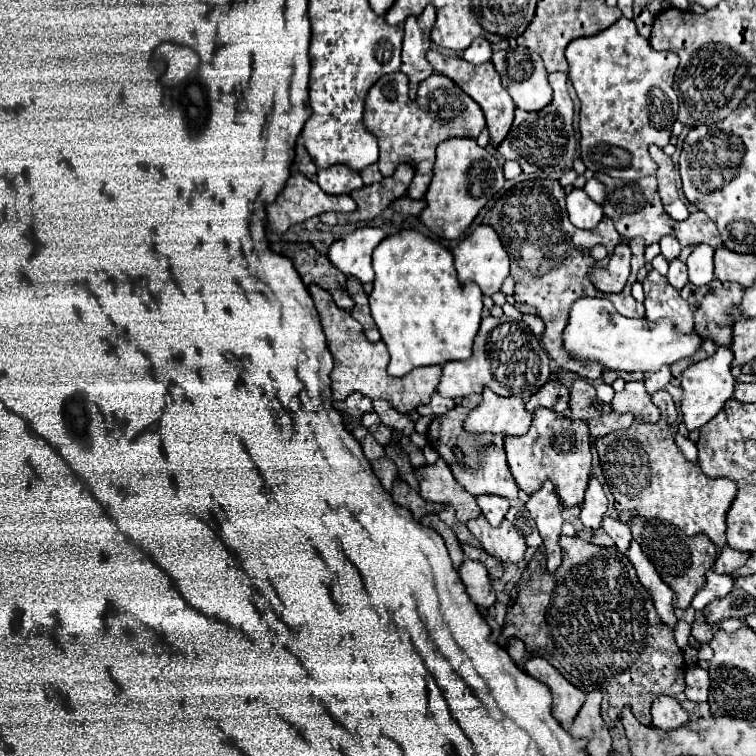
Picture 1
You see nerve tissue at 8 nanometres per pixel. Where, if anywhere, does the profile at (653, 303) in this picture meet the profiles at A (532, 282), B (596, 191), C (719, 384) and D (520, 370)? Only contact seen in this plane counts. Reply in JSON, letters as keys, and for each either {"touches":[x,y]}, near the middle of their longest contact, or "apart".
{"A":{"touches":[644,308]},"B":"apart","C":"apart","D":"apart"}

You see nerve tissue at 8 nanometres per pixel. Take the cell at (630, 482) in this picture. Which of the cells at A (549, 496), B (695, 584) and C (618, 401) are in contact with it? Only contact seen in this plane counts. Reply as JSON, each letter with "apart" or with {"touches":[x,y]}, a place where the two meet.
{"A":"apart","B":{"touches":[682,529]},"C":{"touches":[658,410]}}

